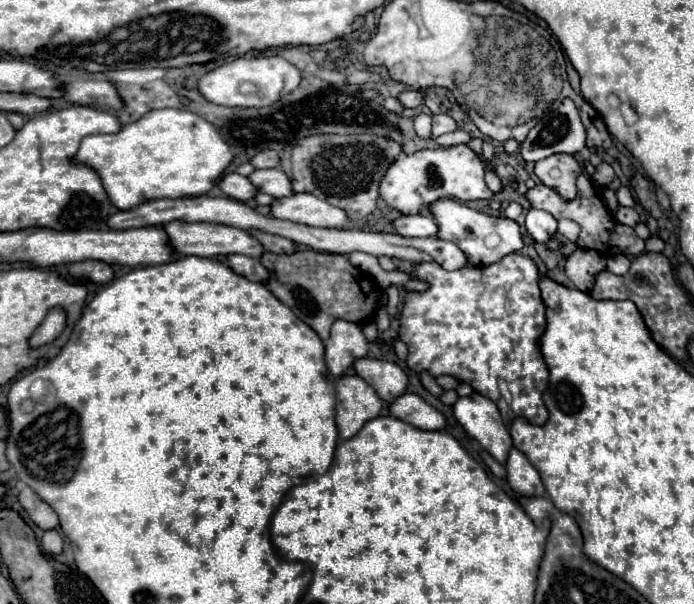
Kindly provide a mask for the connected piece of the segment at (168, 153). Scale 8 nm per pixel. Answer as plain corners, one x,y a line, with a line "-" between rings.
156,109
146,113
138,121
124,125
118,133
84,137
74,161
86,163
94,171
98,171
110,201
118,209
132,209
152,199
182,199
206,195
220,181
232,157
234,155
228,143
224,143
216,127
212,127
212,123
208,123
206,119
200,119
200,115
186,109

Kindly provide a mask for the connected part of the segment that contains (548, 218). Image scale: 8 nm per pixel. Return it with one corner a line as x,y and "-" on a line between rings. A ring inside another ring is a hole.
532,207
526,215
526,231
534,241
546,243
556,233
556,219
548,211

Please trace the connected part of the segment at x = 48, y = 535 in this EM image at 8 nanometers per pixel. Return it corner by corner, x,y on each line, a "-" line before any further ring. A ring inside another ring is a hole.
56,529
44,531
44,535
42,535
42,547
44,547
44,551
46,551
46,553
56,555
56,553
60,553
60,551
62,551
62,545
64,545
62,535
60,535

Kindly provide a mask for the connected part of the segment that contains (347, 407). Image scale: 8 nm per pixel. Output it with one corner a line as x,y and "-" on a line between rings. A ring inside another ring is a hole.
358,375
340,377
336,381
336,397
338,397
338,403
336,403
336,425
338,425
340,439
350,439
352,435
356,435
356,431
360,431
360,427
364,427
366,421
378,417
380,411
382,411
382,399

